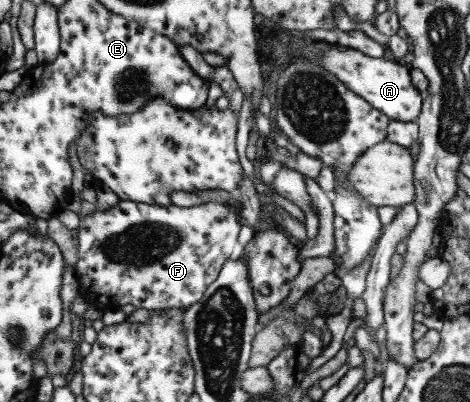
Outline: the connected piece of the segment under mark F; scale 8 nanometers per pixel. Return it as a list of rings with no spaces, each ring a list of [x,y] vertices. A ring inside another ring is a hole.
[[[120,200],[107,210],[95,211],[79,220],[75,233],[79,259],[75,276],[80,285],[78,294],[87,304],[101,310],[132,304],[136,308],[160,311],[170,308],[186,309],[201,300],[207,287],[215,282],[225,261],[238,250],[238,235],[243,218],[231,204],[209,201],[191,207],[159,206]]]

